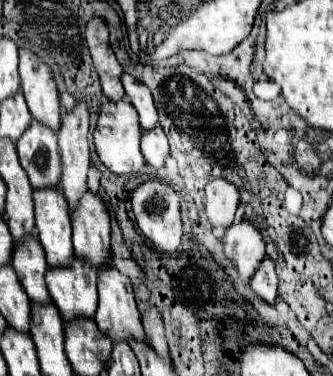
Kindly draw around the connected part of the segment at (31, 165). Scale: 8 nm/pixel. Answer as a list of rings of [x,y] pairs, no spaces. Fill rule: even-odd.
[[[33,119],[27,133],[23,133],[23,137],[17,141],[17,153],[33,187],[59,185],[61,161],[57,135],[51,133],[47,125],[39,125],[39,121]]]

